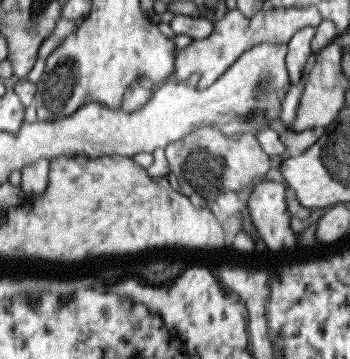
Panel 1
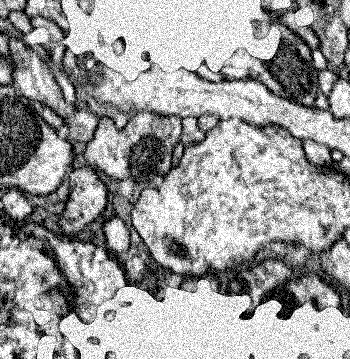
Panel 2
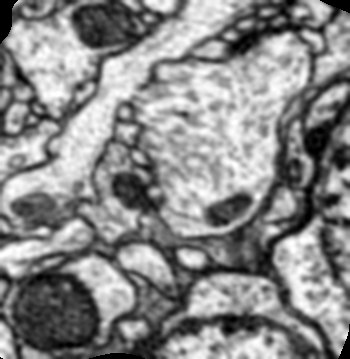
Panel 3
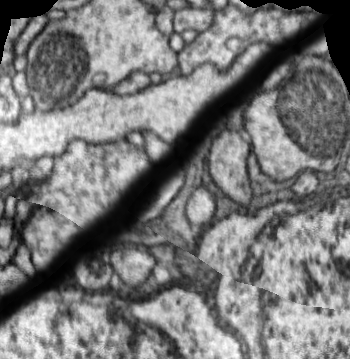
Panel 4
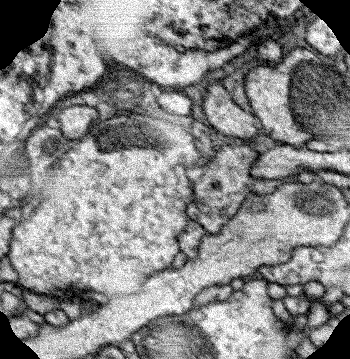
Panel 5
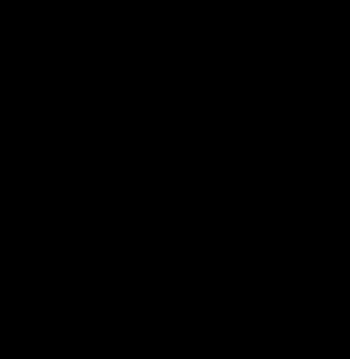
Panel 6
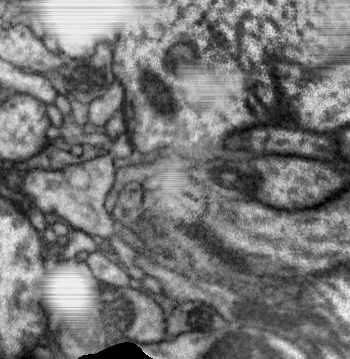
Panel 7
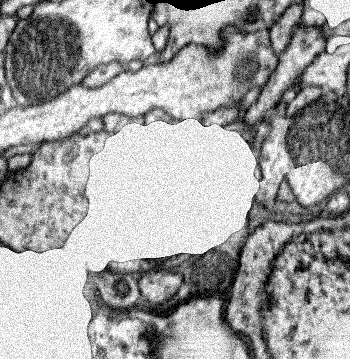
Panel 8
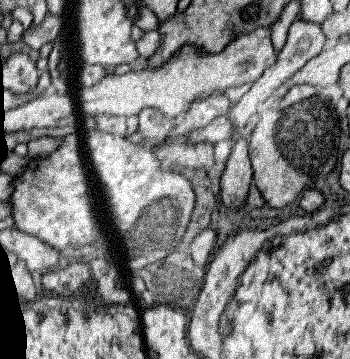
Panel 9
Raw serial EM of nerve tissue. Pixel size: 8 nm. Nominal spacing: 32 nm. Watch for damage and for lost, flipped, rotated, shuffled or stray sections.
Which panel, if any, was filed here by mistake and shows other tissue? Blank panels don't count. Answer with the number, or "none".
7

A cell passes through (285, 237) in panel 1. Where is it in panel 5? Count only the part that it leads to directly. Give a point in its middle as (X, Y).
(222, 111)

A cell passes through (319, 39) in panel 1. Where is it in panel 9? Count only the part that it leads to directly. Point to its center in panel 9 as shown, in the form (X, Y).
(316, 7)

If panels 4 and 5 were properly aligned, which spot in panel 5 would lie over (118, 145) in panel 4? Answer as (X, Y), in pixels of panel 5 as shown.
(164, 262)

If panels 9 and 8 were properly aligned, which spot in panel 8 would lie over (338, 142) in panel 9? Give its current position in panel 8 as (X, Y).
(348, 148)

